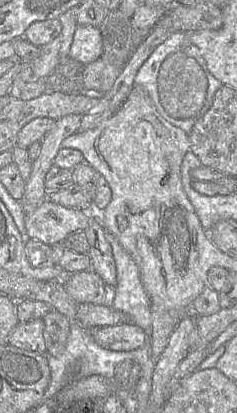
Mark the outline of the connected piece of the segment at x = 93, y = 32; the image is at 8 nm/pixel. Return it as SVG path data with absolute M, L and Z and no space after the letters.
M78 25L68 57L87 65L97 60L102 54L102 35L99 28Z

